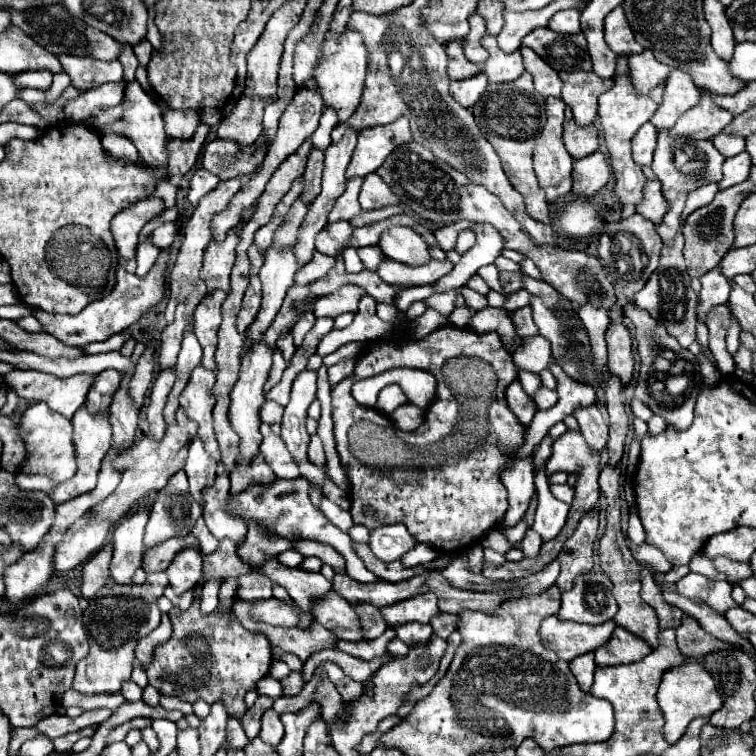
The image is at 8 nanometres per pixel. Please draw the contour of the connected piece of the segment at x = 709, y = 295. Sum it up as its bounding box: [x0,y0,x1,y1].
[698,267,730,321]

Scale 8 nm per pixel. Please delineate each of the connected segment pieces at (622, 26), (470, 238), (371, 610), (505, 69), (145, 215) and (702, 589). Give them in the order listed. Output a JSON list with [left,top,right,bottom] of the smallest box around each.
[[604,7,642,57],[456,230,476,255],[356,603,386,641],[482,35,524,83],[112,197,164,261],[676,573,738,615]]

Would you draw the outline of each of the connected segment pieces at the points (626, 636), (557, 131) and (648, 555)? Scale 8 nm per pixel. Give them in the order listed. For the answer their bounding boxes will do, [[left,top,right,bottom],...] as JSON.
[[596,627,650,667],[534,97,572,203],[630,543,672,575]]

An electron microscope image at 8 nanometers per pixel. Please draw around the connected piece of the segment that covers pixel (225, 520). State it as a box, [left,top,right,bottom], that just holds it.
[204,465,248,545]

